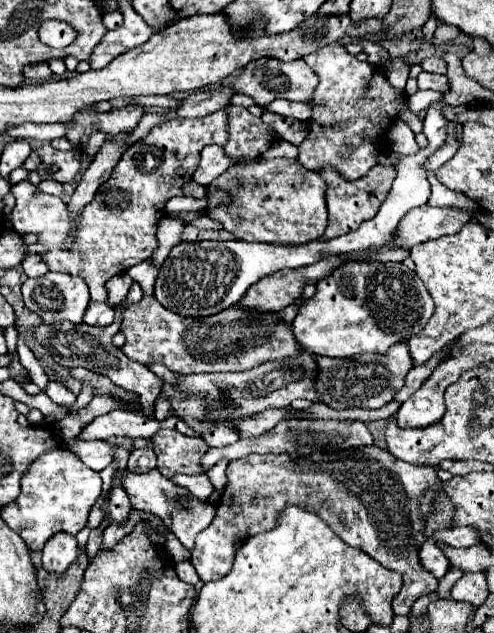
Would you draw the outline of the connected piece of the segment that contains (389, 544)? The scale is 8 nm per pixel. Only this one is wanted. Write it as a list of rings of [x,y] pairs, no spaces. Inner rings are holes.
[[[361,446],[341,452],[317,450],[309,456],[297,458],[283,452],[231,460],[227,466],[227,486],[217,504],[217,514],[211,526],[197,536],[195,550],[191,552],[191,564],[201,582],[223,578],[233,566],[239,548],[237,542],[273,528],[275,516],[285,502],[315,508],[347,544],[363,550],[385,568],[403,574],[405,584],[393,600],[395,614],[409,614],[411,604],[419,596],[437,590],[439,580],[421,566],[419,550],[437,530],[453,528],[453,502],[443,492],[437,468],[399,460],[389,450],[377,446]],[[427,490],[435,490],[431,516],[421,514],[421,496]],[[321,500],[327,500],[329,506],[319,508]]]

